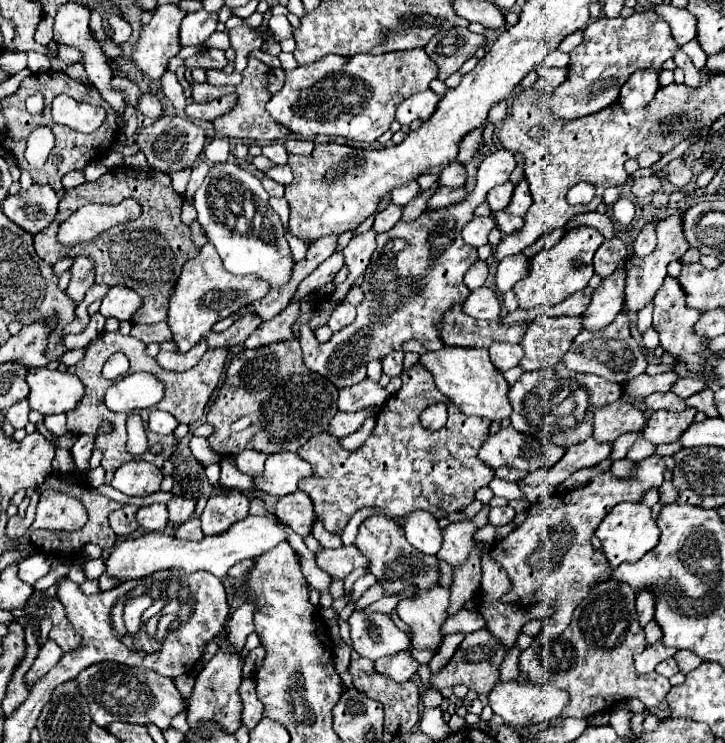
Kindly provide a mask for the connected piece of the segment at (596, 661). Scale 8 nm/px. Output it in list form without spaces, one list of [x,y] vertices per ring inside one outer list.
[[[608,579],[602,585],[598,585],[598,589],[594,589],[576,607],[574,617],[564,633],[560,633],[558,637],[552,637],[552,639],[536,637],[534,643],[526,651],[522,651],[520,671],[524,671],[528,675],[530,683],[550,683],[550,685],[556,685],[556,687],[568,691],[570,701],[566,705],[564,713],[560,715],[560,719],[564,719],[564,717],[582,717],[582,719],[590,717],[594,713],[606,711],[608,707],[612,707],[612,703],[616,703],[624,697],[637,698],[647,708],[658,707],[662,703],[664,695],[668,693],[668,689],[672,687],[666,677],[660,677],[655,671],[644,677],[636,677],[636,673],[634,673],[634,659],[632,657],[636,653],[644,651],[644,631],[636,621],[634,599],[636,597],[634,597],[632,589],[628,589],[628,585],[624,585],[616,579]]]

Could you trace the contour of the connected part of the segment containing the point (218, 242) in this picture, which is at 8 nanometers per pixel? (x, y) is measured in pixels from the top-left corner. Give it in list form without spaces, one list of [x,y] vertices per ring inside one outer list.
[[[220,163],[212,165],[204,183],[198,187],[194,195],[194,207],[198,211],[198,223],[206,229],[206,237],[214,243],[216,251],[220,253],[224,267],[230,273],[240,273],[240,275],[256,275],[258,279],[264,279],[270,283],[270,287],[284,287],[292,279],[292,269],[294,269],[294,257],[288,247],[288,241],[284,237],[284,227],[278,217],[278,213],[270,207],[268,203],[268,193],[264,191],[262,183],[250,175],[248,171],[240,169],[234,163]]]

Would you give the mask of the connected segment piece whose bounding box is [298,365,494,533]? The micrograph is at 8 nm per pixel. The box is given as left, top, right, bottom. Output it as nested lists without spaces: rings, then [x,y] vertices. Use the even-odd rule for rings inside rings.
[[[414,365],[412,369],[402,371],[400,391],[390,395],[390,399],[380,407],[376,417],[376,431],[360,449],[346,451],[342,449],[338,437],[330,433],[320,433],[312,437],[298,451],[298,455],[306,459],[314,469],[314,475],[310,479],[300,481],[300,491],[310,495],[316,517],[324,523],[326,531],[330,533],[342,533],[342,529],[346,527],[354,511],[366,505],[374,505],[382,509],[388,517],[396,517],[396,519],[416,509],[430,511],[440,519],[440,517],[446,517],[448,513],[464,511],[464,507],[474,501],[474,491],[488,485],[494,479],[494,471],[488,469],[482,461],[478,461],[478,449],[490,435],[488,429],[490,429],[490,421],[484,421],[480,417],[466,417],[456,405],[452,405],[452,401],[448,401],[448,397],[444,397],[436,389],[432,375],[422,365]],[[432,403],[448,405],[448,423],[438,431],[424,429],[420,423],[420,413]]]

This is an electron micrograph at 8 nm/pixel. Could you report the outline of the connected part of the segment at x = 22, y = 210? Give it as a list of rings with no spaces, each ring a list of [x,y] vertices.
[[[32,185],[28,191],[20,191],[18,195],[4,199],[2,211],[18,227],[36,235],[50,227],[58,213],[58,203],[60,197],[54,189]]]

